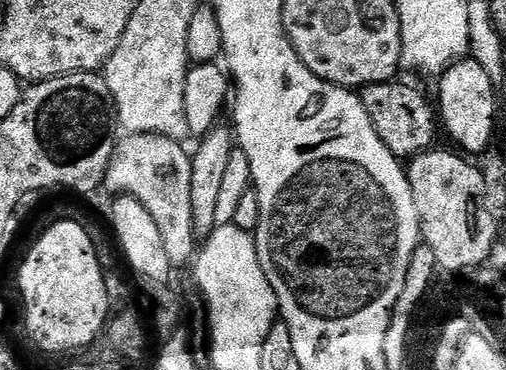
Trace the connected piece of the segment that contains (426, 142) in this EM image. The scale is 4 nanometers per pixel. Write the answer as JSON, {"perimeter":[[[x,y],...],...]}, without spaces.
{"perimeter":[[[398,82],[368,85],[361,88],[360,98],[364,109],[368,109],[368,117],[372,117],[372,125],[380,141],[384,141],[384,145],[388,145],[390,152],[398,156],[399,160],[406,161],[435,146],[436,107],[431,100],[429,103],[416,88]]]}

